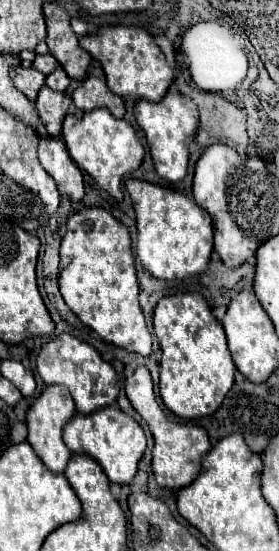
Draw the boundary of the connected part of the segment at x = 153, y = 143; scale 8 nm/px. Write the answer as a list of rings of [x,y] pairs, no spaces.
[[[168,93],[158,103],[150,103],[142,99],[134,107],[134,117],[140,129],[146,133],[146,141],[150,147],[156,173],[168,183],[182,181],[188,171],[188,145],[194,141],[198,129],[198,109],[194,101],[184,95],[172,95],[172,93]]]

